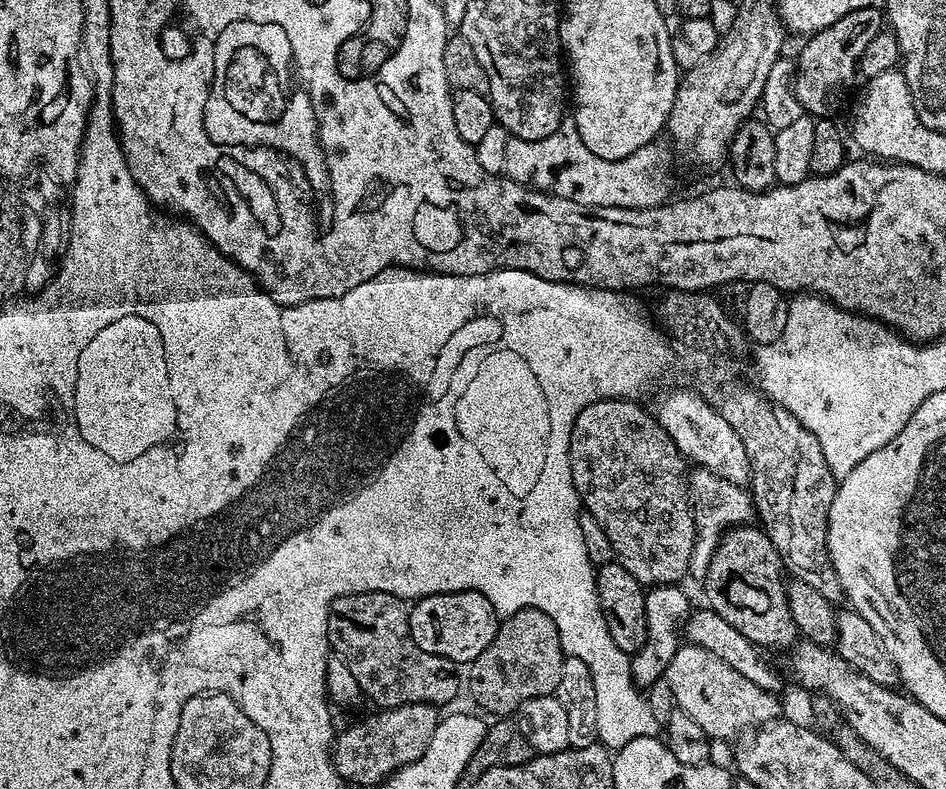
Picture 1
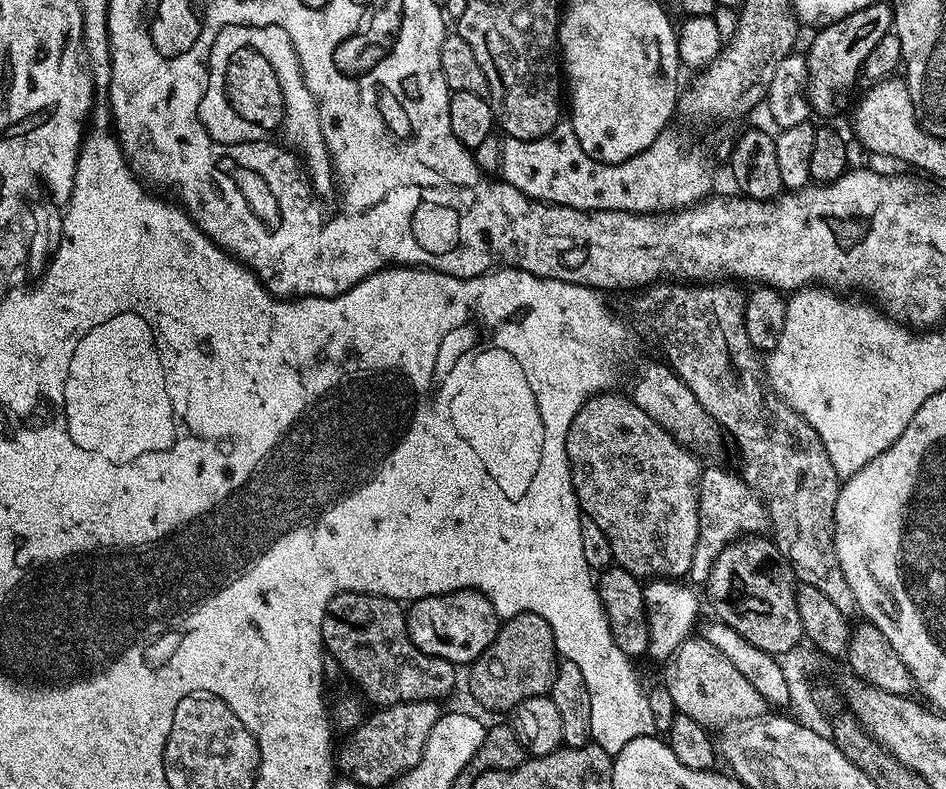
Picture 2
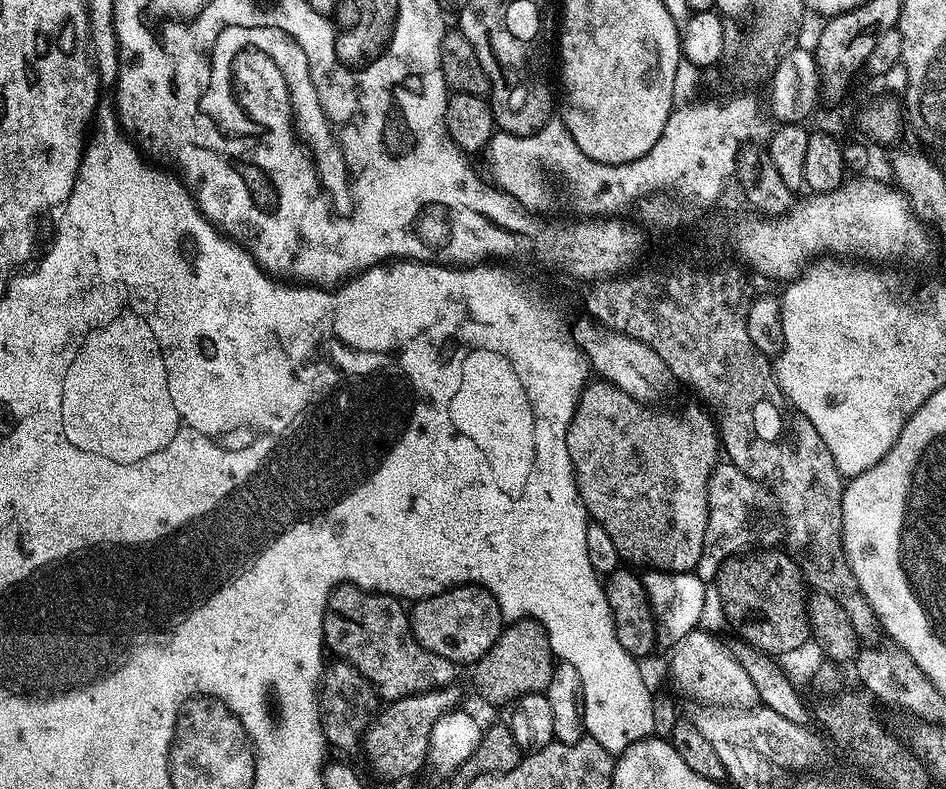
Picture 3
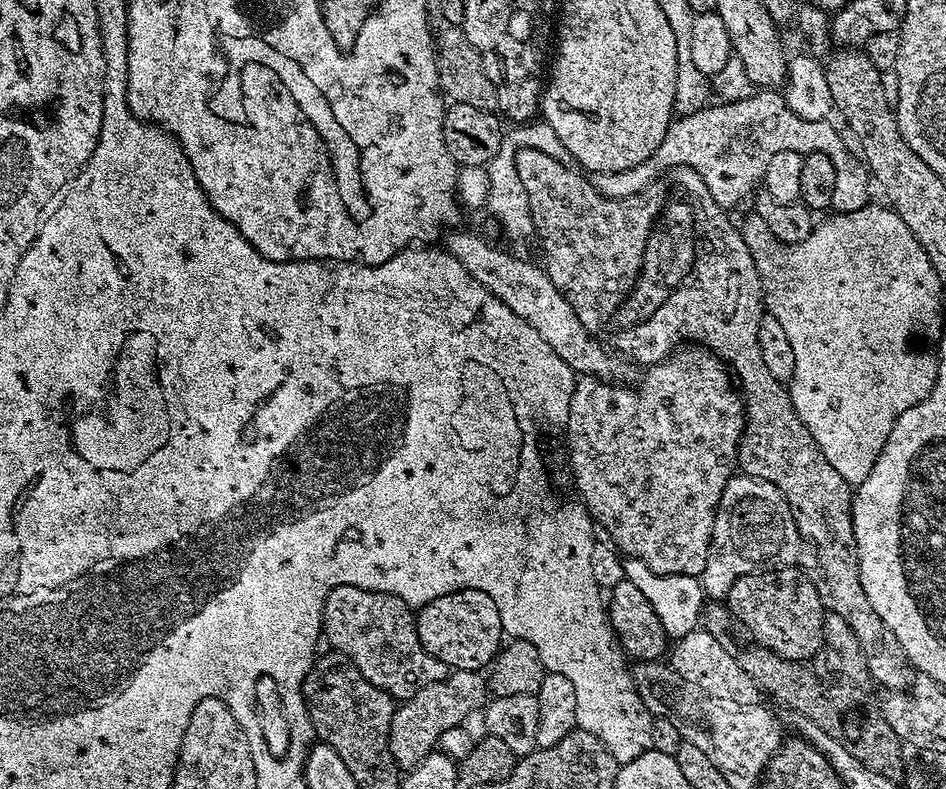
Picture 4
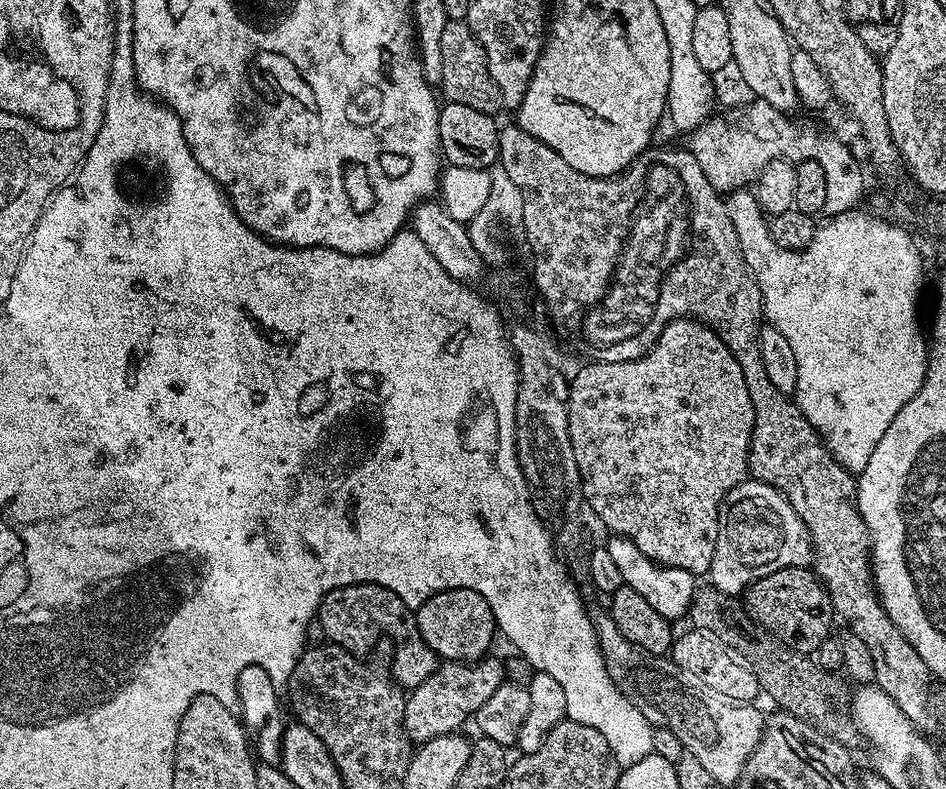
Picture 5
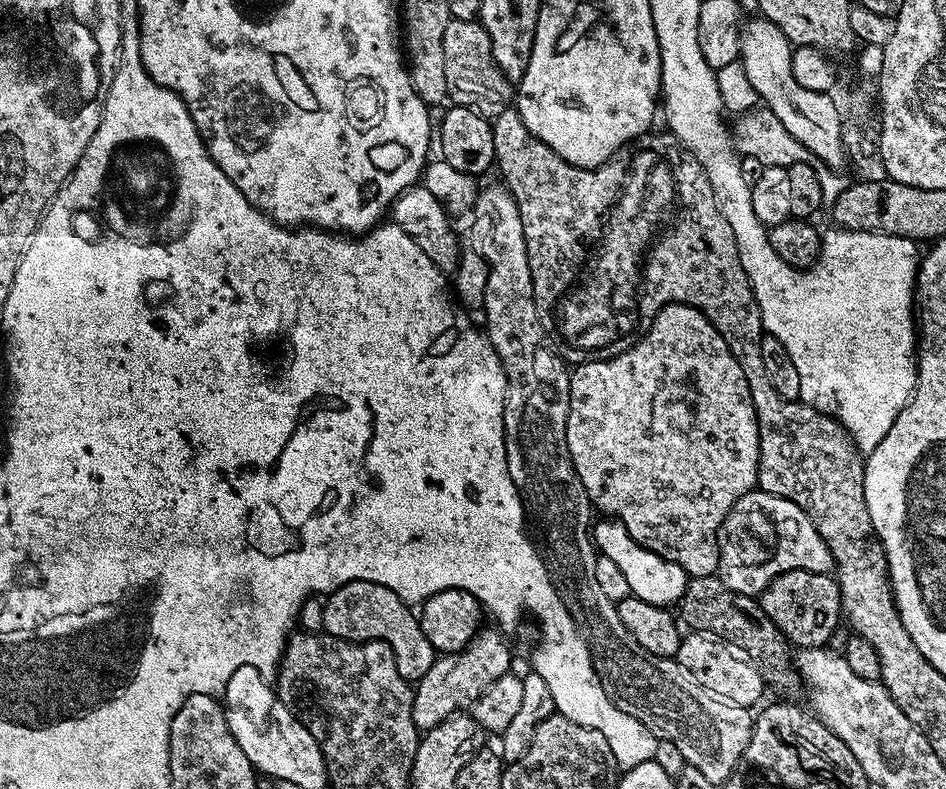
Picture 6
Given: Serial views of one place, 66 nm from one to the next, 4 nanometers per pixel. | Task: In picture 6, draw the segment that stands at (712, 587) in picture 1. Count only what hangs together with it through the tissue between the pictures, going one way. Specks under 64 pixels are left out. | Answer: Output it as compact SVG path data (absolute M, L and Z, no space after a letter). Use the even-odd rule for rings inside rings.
M790 570L772 579L759 597L762 610L778 626L789 645L797 649L822 648L842 624L840 587L831 575L806 570Z

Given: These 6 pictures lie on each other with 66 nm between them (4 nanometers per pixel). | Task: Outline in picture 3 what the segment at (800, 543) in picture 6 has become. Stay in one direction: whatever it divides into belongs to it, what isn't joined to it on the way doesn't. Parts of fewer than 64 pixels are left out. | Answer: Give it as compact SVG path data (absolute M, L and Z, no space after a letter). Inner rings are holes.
M730 462L717 463L708 483L708 521L702 558L698 558L695 575L705 582L715 581L720 568L728 560L743 557L753 550L772 550L785 539L780 505L771 492L756 480L751 480L738 466Z

